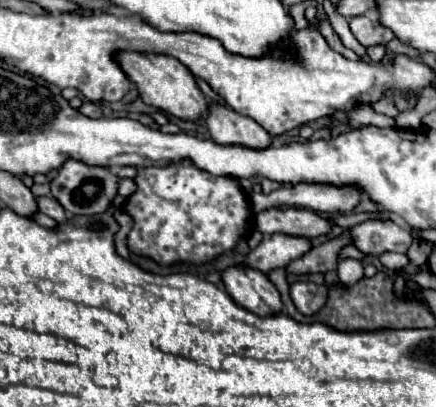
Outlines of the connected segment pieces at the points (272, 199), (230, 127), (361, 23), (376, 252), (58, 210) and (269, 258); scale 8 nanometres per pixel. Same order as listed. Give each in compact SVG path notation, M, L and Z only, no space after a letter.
M295 184L283 186L271 194L249 194L253 212L277 206L309 208L323 214L349 214L361 202L359 188L333 188L333 184Z
M211 102L207 124L217 144L245 144L245 148L269 148L271 136L253 118Z
M361 14L349 20L351 32L363 46L375 46L375 44L387 44L395 36L389 28L379 24L379 20L373 14Z
M371 218L349 228L353 244L367 256L381 256L383 252L405 254L411 246L411 234L389 218Z
M37 198L37 206L39 206L39 212L51 216L51 218L57 220L59 224L67 222L67 214L65 214L65 210L61 208L61 204L57 204L57 200L53 200L53 198Z
M271 234L265 236L263 242L249 252L245 258L243 266L261 270L269 274L271 270L285 268L291 260L299 258L311 248L309 238L295 238L295 236L285 236L285 234Z

